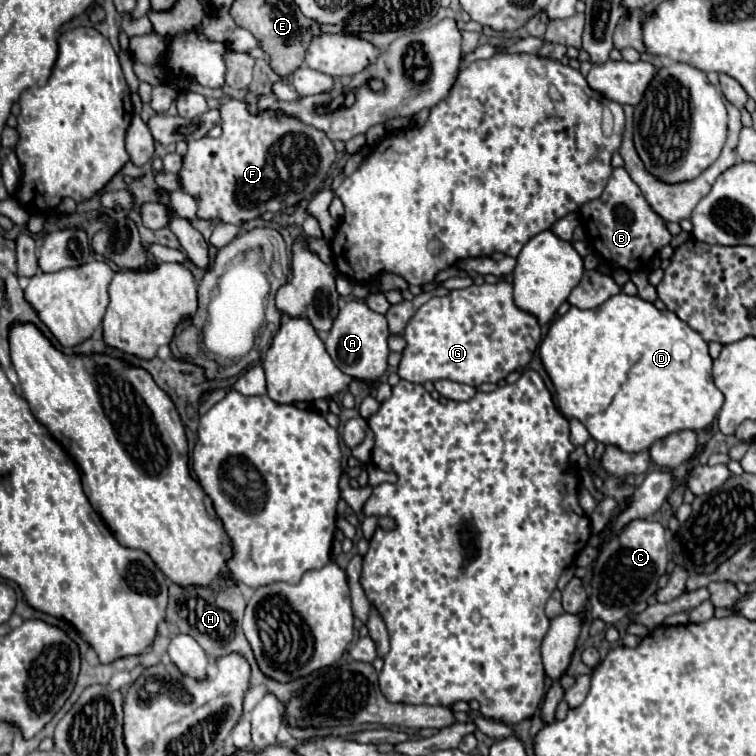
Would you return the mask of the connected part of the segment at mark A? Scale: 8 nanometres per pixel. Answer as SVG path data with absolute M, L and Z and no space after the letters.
M350 300L346 302L344 308L340 308L340 314L334 320L334 326L328 332L324 344L330 358L344 374L356 380L374 382L388 368L388 354L390 354L388 336L390 332L388 332L388 322L384 316L372 312L362 300Z

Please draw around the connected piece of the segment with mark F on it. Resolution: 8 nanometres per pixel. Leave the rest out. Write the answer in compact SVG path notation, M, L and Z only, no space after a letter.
M228 100L220 106L222 110L222 134L218 138L200 138L188 142L188 152L184 156L184 166L180 170L180 184L182 188L198 198L198 218L214 220L220 218L228 224L248 222L258 218L264 212L278 212L288 206L298 204L306 196L310 196L328 176L330 166L336 160L336 150L332 140L324 136L324 132L316 128L308 128L298 120L276 116L276 114L262 114L252 116L248 114L242 100Z

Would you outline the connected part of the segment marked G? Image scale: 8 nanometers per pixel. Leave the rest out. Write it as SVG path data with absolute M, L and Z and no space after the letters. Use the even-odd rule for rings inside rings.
M508 282L474 284L428 300L408 322L404 338L408 346L398 366L402 380L424 384L448 378L480 386L484 382L498 382L510 372L528 366L540 344L540 326L532 314L522 312L514 304Z

